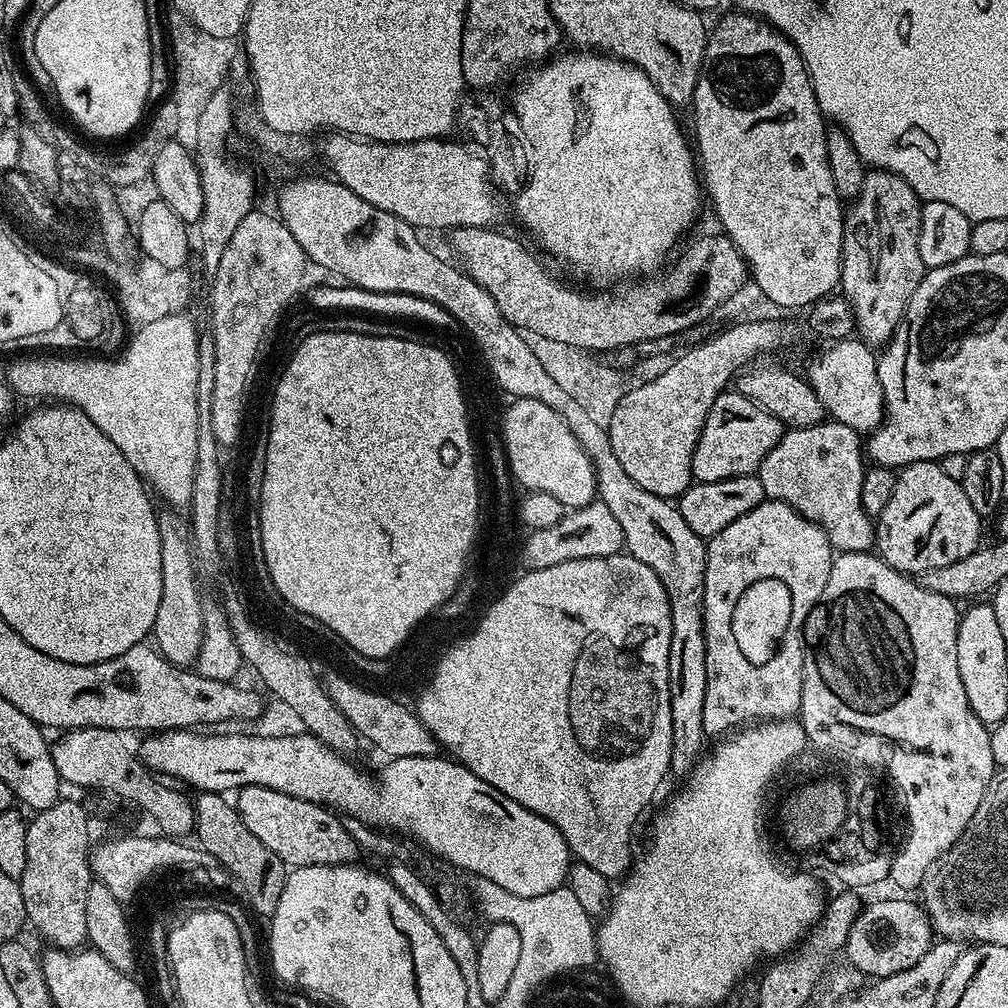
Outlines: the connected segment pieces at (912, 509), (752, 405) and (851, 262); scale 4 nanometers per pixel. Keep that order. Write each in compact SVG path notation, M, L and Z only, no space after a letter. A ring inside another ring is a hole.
M916 460L899 469L894 494L890 494L886 510L874 524L874 548L895 572L919 574L938 570L938 566L950 566L950 562L958 562L958 558L976 551L981 543L980 524L982 518L970 506L970 498L966 498L959 480L948 477L935 460Z
M725 390L710 406L708 417L700 431L692 459L693 477L705 484L759 473L760 463L766 458L766 454L770 454L770 450L774 450L785 431L785 425L774 414L768 413L750 397L735 390Z
M883 170L869 171L856 199L847 205L838 288L839 291L844 291L841 292L842 298L852 311L855 335L869 346L883 346L892 339L896 327L904 318L904 311L918 282L924 277L926 269L922 262L922 254L918 254L920 206L921 201L916 193L901 176Z

